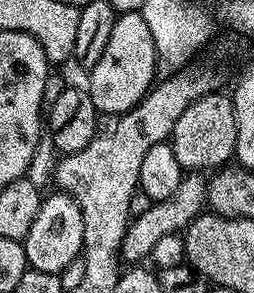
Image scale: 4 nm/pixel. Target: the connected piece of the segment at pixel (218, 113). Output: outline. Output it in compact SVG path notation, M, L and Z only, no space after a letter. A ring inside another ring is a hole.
M213 92L194 100L190 104L190 108L186 108L186 112L182 112L182 116L178 116L178 120L172 129L170 145L181 170L185 172L206 172L210 166L212 166L211 168L220 168L233 161L237 140L238 124L236 123L236 112L231 97L224 92Z

